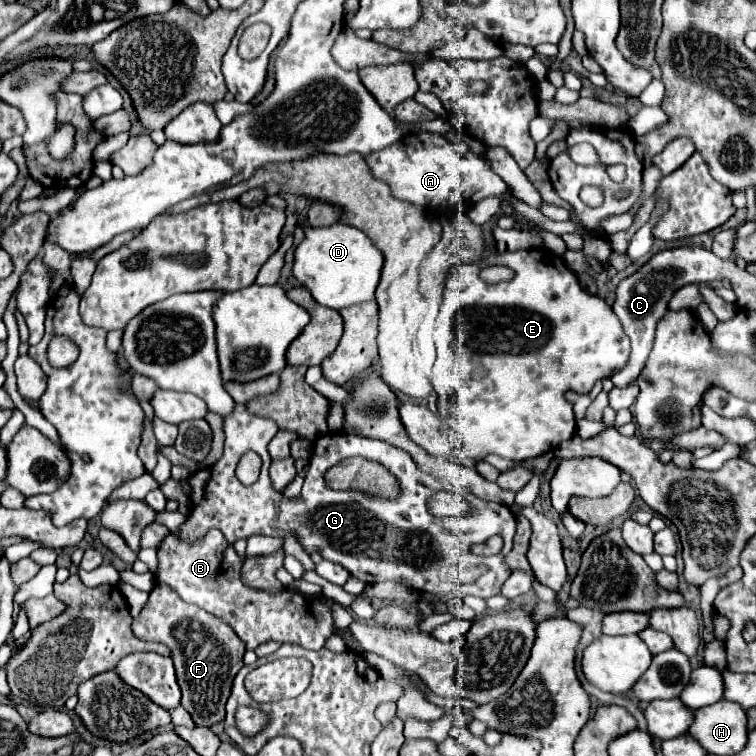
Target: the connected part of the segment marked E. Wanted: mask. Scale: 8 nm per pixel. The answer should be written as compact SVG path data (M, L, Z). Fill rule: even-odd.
M532 248L532 250L518 250L518 252L504 252L504 254L492 254L488 258L484 258L482 262L474 262L474 264L458 264L450 270L446 284L444 284L444 296L442 296L442 306L440 306L440 314L436 318L436 328L434 328L434 342L436 342L436 362L432 368L432 386L438 394L438 412L444 424L448 424L458 436L462 436L464 440L464 448L468 448L468 456L474 460L480 460L486 454L498 454L502 458L508 460L526 460L526 458L534 458L546 452L552 452L560 442L568 440L574 436L576 432L576 422L574 422L574 412L572 412L572 404L566 400L566 392L590 392L594 382L598 378L604 378L608 372L612 370L620 370L630 354L630 340L628 336L622 332L620 320L616 318L616 314L612 312L612 308L598 296L590 296L586 294L580 284L576 274L566 266L564 258L556 256L554 252L546 250L546 248ZM484 266L508 266L516 272L516 276L510 282L500 282L500 284L486 284L480 280L480 270ZM450 394L456 394L456 402L450 402Z

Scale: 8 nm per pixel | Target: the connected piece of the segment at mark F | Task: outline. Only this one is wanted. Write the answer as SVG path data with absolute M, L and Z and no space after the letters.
M158 582L154 586L154 590L150 592L150 598L148 598L144 610L140 612L138 618L134 618L132 630L138 638L164 642L172 650L172 660L176 666L178 684L182 688L182 702L186 706L186 710L192 716L196 716L198 724L224 720L224 706L230 696L232 680L238 674L238 670L244 666L240 662L246 652L246 644L242 644L242 640L238 640L238 636L234 636L234 630L230 628L230 624L226 624L224 620L216 620L216 616L210 616L208 612L196 612L194 604L186 604L184 600L178 600L178 594L168 584Z

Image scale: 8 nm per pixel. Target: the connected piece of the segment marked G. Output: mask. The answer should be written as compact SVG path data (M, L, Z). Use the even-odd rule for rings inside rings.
M236 404L234 412L230 416L224 416L224 432L226 432L226 442L224 442L224 456L210 468L210 480L204 482L202 494L198 494L198 472L194 472L188 478L190 484L190 500L192 500L192 512L188 514L186 524L182 524L182 528L178 528L178 538L182 542L194 544L198 540L202 540L202 536L206 536L206 532L210 528L218 528L224 532L226 540L230 544L234 544L236 540L244 538L248 540L250 536L278 536L282 540L286 540L288 536L294 536L300 546L312 554L312 552L320 552L322 558L344 566L352 576L360 578L366 584L372 582L384 582L384 580L392 580L404 586L412 586L414 590L422 590L422 592L430 592L430 594L442 594L440 588L440 574L446 572L446 568L450 566L450 554L454 548L462 546L468 556L472 556L472 564L484 564L488 566L488 572L484 576L480 576L474 584L470 584L470 594L472 596L480 596L480 598L488 598L500 592L500 586L504 584L504 580L510 576L510 572L506 570L504 564L504 556L510 552L512 548L512 536L516 530L516 518L510 512L508 506L498 504L498 502L488 502L482 498L476 498L474 494L466 492L466 500L472 506L472 514L466 518L436 518L434 514L430 514L428 510L428 500L440 492L446 490L442 484L438 484L436 480L432 480L428 474L424 474L414 460L400 448L394 448L392 444L386 444L382 440L372 440L372 438L364 438L364 436L354 436L354 434L346 434L346 432L334 432L334 434L326 434L322 438L318 438L318 442L314 444L314 452L310 456L310 468L306 472L306 482L302 488L302 494L298 498L286 498L282 492L274 490L270 484L270 454L268 454L268 442L274 438L274 434L278 432L278 426L268 420L268 418L260 418L254 416L252 412L248 412L246 404ZM248 450L254 450L260 454L262 458L262 472L256 484L252 486L244 486L238 478L236 478L236 464L240 460L240 456ZM348 456L364 456L370 460L378 460L382 462L394 476L398 476L400 484L402 484L402 496L394 502L382 502L382 500L370 500L368 496L362 496L360 492L334 492L330 488L326 488L324 484L324 472L332 466L338 464L342 458ZM492 534L502 536L504 540L504 548L498 556L474 556L470 554L470 546L474 542L482 542L486 538L490 538Z

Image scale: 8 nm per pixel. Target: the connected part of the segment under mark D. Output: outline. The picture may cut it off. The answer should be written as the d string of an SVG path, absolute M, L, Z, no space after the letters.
M332 224L322 228L306 228L304 240L294 250L292 274L306 286L320 306L340 310L344 306L374 300L374 290L382 272L382 252L372 244L372 240L354 226Z

